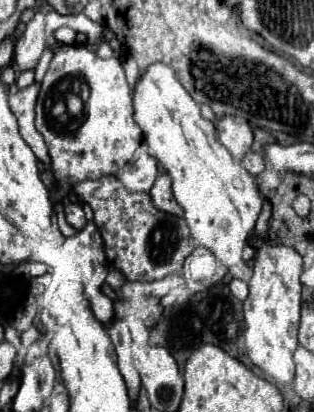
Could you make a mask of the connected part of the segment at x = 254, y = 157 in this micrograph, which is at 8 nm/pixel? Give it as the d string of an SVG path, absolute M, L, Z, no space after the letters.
M249 151L249 153L241 159L241 163L243 163L243 167L245 167L253 177L257 177L257 175L265 169L265 159L263 159L261 153Z

